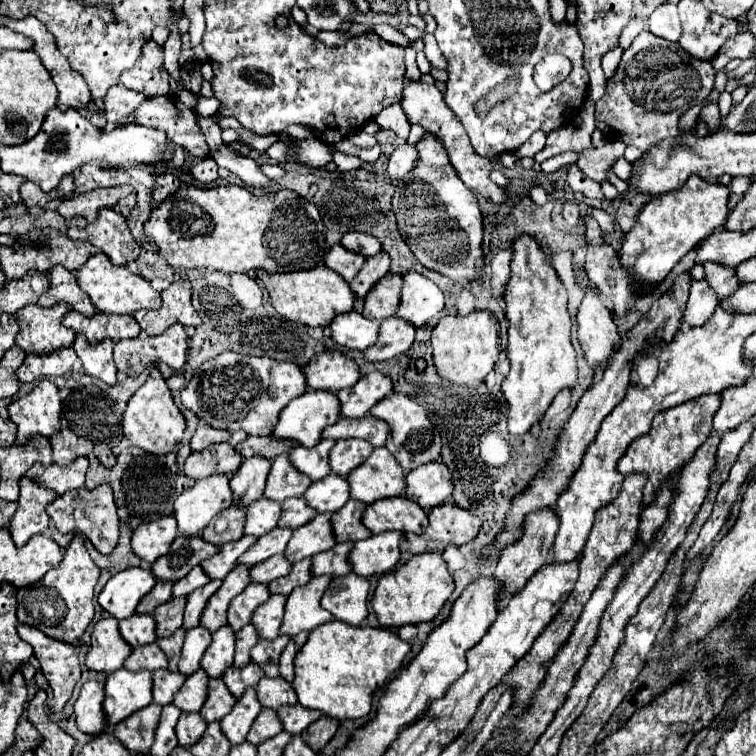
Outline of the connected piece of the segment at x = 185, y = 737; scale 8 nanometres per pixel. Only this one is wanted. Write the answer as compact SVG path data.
M200 712L194 714L182 714L178 724L176 724L176 736L178 736L178 744L188 748L192 746L206 730L206 720L202 718Z

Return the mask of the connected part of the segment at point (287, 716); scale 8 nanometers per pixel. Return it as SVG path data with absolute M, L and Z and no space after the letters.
M294 704L294 706L282 706L282 710L278 710L278 716L286 732L300 734L306 726L310 726L310 722L316 722L322 714L318 710L310 710L310 708L302 708L300 704Z

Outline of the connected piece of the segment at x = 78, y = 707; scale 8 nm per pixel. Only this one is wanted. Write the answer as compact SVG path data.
M106 674L92 676L80 690L80 696L74 704L76 724L86 734L100 734L106 730L106 714L102 710L104 702L104 682Z

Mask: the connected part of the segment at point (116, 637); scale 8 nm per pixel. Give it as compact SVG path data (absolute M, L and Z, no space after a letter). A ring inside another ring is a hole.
M102 618L94 624L92 646L86 656L86 666L102 672L116 672L122 668L124 660L130 656L132 646L126 646L126 640L120 636L116 618Z

